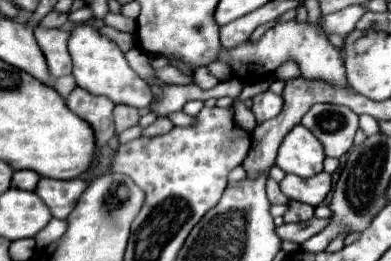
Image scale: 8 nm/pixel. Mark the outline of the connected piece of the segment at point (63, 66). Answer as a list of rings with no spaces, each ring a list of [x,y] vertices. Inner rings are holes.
[[[36,26],[34,36],[36,36],[38,46],[44,52],[50,76],[60,78],[60,76],[70,74],[72,72],[72,62],[70,62],[70,54],[68,54],[68,36],[70,36],[70,32],[60,30],[60,28]]]

